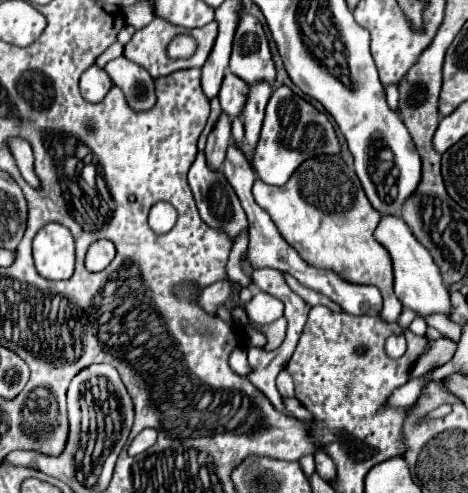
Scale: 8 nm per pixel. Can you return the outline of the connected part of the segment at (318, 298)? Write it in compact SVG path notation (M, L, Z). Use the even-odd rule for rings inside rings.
M286 275L286 277L288 277L290 289L296 291L298 297L302 297L308 305L326 305L326 307L332 309L332 311L340 311L340 305L334 303L334 301L330 301L326 295L322 295L322 293L318 293L318 291L312 291L312 289L308 289L308 287L304 287L304 285L300 285L292 275Z

